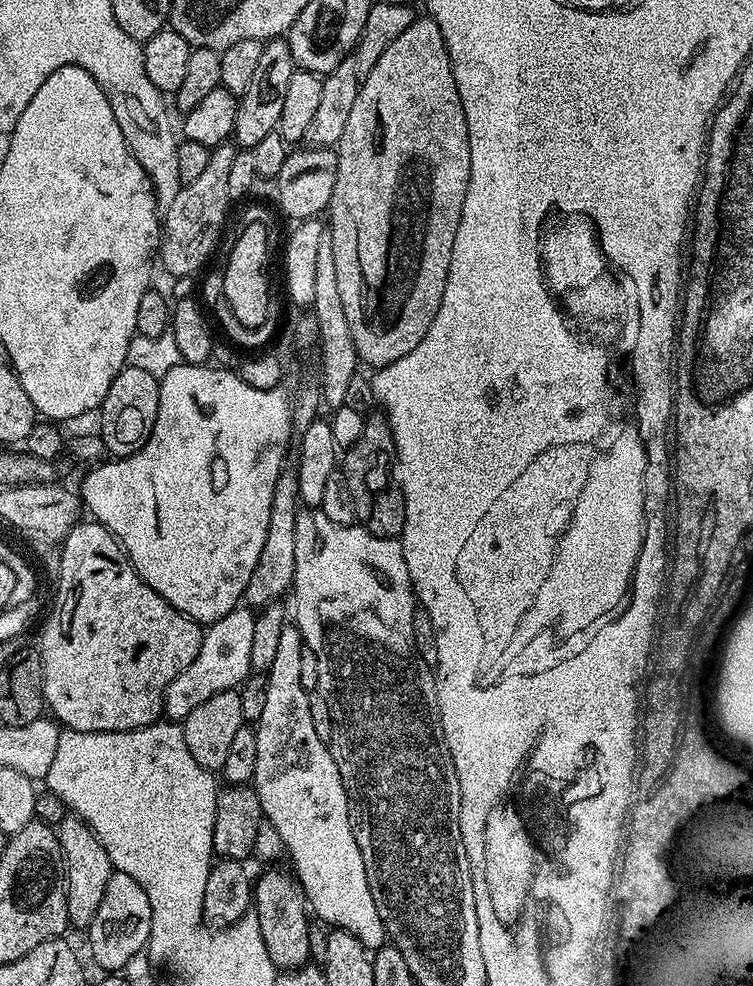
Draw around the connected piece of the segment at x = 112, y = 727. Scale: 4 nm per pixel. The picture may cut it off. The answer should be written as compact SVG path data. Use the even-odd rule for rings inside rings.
M166 602L164 608L60 608L53 603L49 612L48 621L40 632L40 642L38 642L44 671L44 702L47 711L65 729L74 732L129 732L157 723L164 711L166 688L178 674L182 674L182 670L185 670L194 658L198 657L204 636L201 625L191 620L184 612L174 610L170 602Z

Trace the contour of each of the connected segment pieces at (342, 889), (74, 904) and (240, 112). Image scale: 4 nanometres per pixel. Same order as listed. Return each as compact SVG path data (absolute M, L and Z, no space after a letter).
M285 623L274 662L266 668L268 681L263 685L266 706L263 707L260 720L254 724L258 738L258 762L254 765L251 783L258 794L258 802L262 802L265 821L269 825L272 823L277 838L284 843L292 859L291 871L300 881L307 907L314 913L315 919L317 916L332 924L328 926L333 929L354 934L354 938L358 938L358 942L362 942L366 949L379 950L385 947L388 932L384 929L382 918L378 918L378 910L370 894L362 850L358 850L358 842L348 817L348 799L342 786L342 774L338 774L338 766L334 766L334 758L327 743L318 738L318 730L314 730L314 722L310 718L309 689L304 688L305 652L304 639L295 623Z
M75 814L65 816L63 822L58 825L58 835L62 846L62 854L64 855L64 876L68 879L66 882L68 923L73 929L80 928L80 930L84 930L87 929L88 923L94 918L94 914L98 914L98 906L102 903L102 894L106 894L106 882L110 882L114 869L106 850L102 846L102 842L98 842L94 830L79 816Z
M271 39L265 43L250 89L237 99L232 138L239 149L253 150L260 142L269 139L275 133L281 119L286 89L295 70L291 50L285 39Z

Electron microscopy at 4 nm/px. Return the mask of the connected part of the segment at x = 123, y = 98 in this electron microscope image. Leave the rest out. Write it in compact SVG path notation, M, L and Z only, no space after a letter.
M134 82L130 88L126 88L126 90L112 90L112 88L107 88L106 91L104 91L106 94L106 98L110 102L110 106L114 110L114 122L118 122L118 126L122 130L122 138L126 138L126 142L128 143L128 149L132 151L132 156L135 158L138 163L142 166L144 170L146 170L146 174L148 175L148 180L152 184L152 189L154 190L154 194L156 195L156 203L160 206L167 206L171 202L174 201L174 198L177 197L178 192L180 188L182 187L180 179L178 178L178 154L176 153L176 145L178 143L178 132L176 136L176 132L174 129L172 129L172 116L173 113L170 111L168 113L168 108L166 105L164 105L164 100L166 100L165 93L161 92L161 90L154 84L154 82Z

